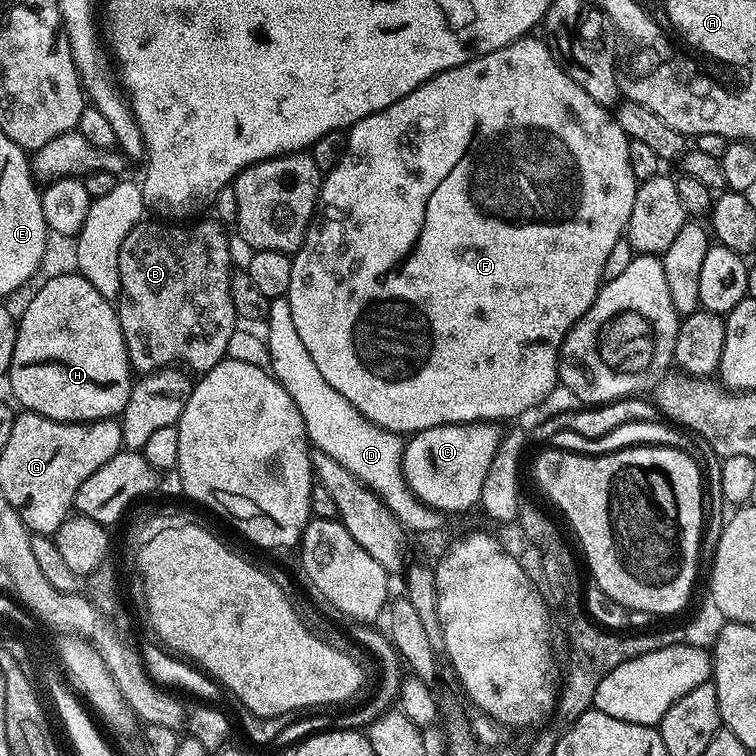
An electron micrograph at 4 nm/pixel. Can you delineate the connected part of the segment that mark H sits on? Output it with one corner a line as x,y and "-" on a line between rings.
79,272
63,274
62,277
49,280
46,286
43,286
42,290
35,295
30,306
26,309
26,314
18,319
16,341
14,342
14,358
10,358
6,383
12,387
13,398
11,397
11,399
21,409
37,412
51,420
87,422
90,420
106,420
119,417
123,413
126,402
130,398
130,390
134,383
134,369
128,362
128,351
126,350
126,342
122,334
120,317
117,309
114,307
113,301
102,298
102,294
98,294
98,290
94,290
94,286
90,286
90,282
86,282
86,278
81,276

